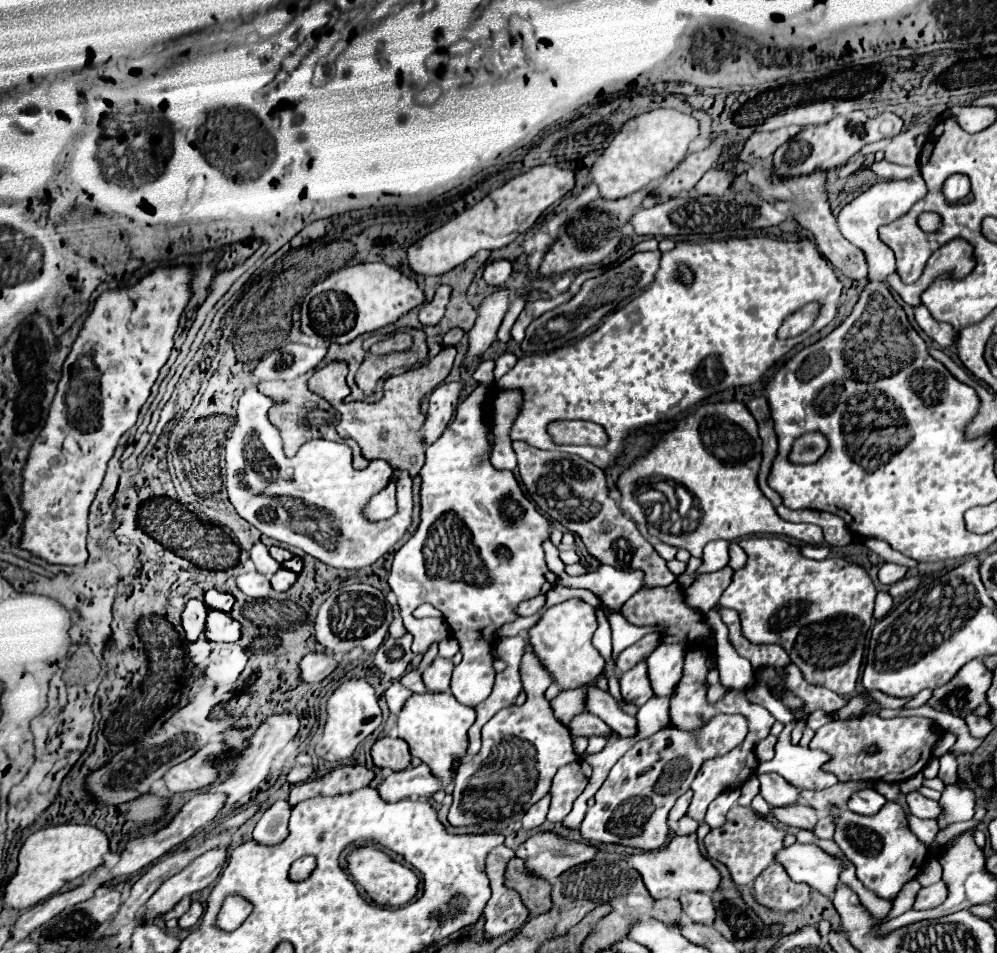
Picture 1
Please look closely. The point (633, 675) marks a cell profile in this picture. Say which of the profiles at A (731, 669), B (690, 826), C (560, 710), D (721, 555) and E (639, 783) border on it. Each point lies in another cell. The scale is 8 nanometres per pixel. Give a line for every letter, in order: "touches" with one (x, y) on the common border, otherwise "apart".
A: apart
B: apart
C: apart
D: apart
E: apart

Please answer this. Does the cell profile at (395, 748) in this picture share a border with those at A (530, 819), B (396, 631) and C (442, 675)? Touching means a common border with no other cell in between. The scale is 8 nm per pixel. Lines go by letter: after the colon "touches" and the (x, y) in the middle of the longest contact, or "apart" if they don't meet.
A: apart
B: apart
C: apart

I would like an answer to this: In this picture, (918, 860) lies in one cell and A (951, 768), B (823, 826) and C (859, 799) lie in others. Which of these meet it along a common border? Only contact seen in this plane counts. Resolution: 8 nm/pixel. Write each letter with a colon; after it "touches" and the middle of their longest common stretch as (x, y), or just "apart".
A: apart
B: touches (836, 823)
C: touches (866, 815)

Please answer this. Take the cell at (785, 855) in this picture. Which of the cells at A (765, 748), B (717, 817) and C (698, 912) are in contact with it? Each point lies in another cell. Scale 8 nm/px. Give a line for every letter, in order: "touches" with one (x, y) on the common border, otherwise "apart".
A: apart
B: apart
C: apart

